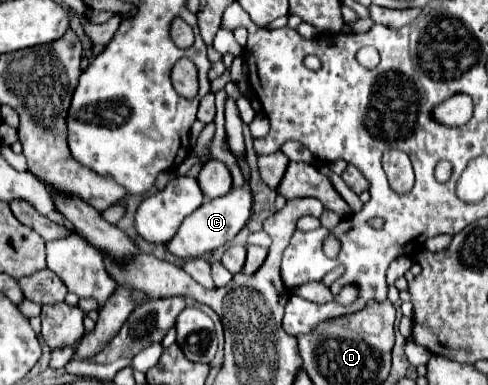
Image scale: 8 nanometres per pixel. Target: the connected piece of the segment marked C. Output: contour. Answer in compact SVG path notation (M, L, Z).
M245 180L245 184L241 188L233 188L225 198L221 196L215 200L207 200L191 216L187 216L183 220L179 232L167 244L167 250L171 254L175 254L177 258L187 260L187 258L205 256L211 250L229 244L245 228L245 224L251 216L251 206L253 206L253 190L249 188L249 180Z

